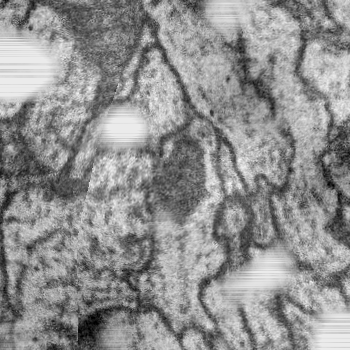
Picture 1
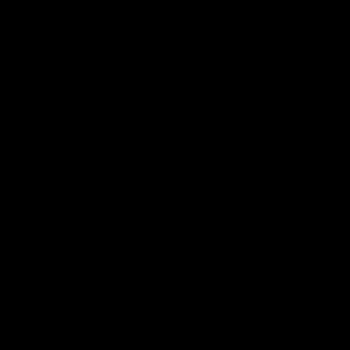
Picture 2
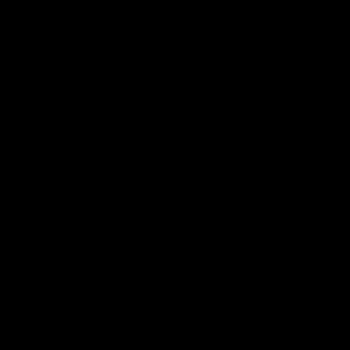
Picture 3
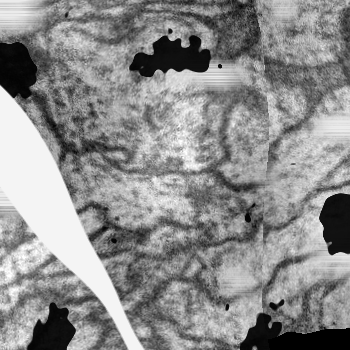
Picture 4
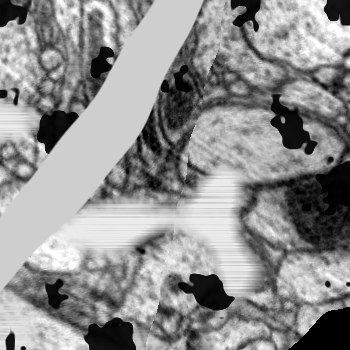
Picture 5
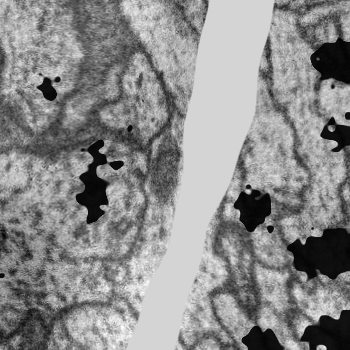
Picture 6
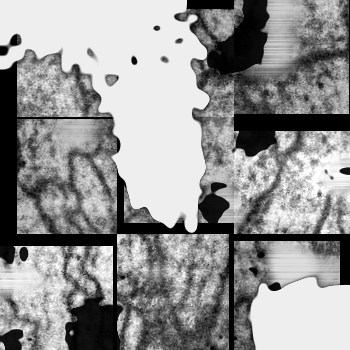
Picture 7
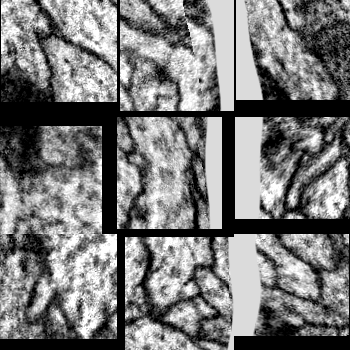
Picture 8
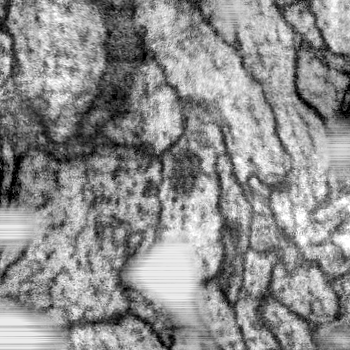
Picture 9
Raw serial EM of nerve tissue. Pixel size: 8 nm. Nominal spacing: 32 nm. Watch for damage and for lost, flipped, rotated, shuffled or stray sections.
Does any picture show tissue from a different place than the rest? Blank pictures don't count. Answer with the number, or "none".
5

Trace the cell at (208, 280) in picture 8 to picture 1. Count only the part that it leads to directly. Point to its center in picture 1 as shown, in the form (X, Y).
(232, 329)

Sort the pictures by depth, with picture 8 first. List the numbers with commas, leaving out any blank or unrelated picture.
8, 7, 4, 9, 6, 1

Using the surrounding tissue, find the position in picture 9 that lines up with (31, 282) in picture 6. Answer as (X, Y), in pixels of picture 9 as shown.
(38, 295)

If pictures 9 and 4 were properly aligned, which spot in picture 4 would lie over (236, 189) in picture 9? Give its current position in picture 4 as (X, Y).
(185, 245)

